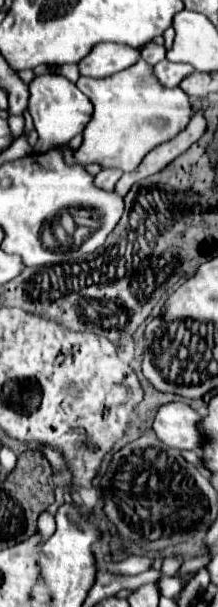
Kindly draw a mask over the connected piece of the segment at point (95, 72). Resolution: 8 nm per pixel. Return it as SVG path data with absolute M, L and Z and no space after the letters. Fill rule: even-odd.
M99 43L79 62L79 72L91 78L105 78L135 64L139 52L127 45Z

